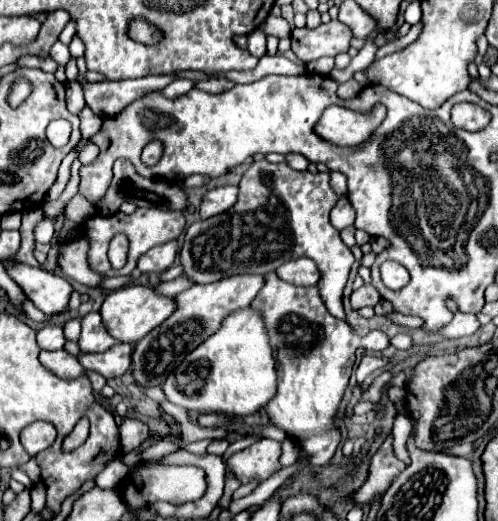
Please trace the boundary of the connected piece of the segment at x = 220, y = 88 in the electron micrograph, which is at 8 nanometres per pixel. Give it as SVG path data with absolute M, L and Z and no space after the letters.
M211 78L210 80L198 81L194 88L210 93L220 93L235 86L234 82L226 78Z

